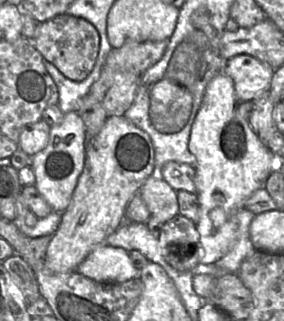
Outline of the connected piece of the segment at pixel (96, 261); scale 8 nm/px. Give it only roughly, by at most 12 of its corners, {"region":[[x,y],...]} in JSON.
{"region":[[94,249],[76,272],[102,283],[139,276],[129,252]]}

